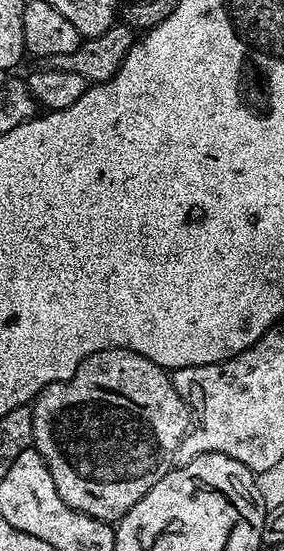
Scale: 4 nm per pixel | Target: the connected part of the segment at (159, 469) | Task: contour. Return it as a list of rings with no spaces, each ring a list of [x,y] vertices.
[[[111,347],[94,353],[78,365],[74,377],[46,385],[32,400],[32,447],[46,461],[58,497],[95,519],[115,524],[166,473],[171,471],[176,450],[190,426],[190,412],[172,384],[171,374],[154,361],[133,351]]]

